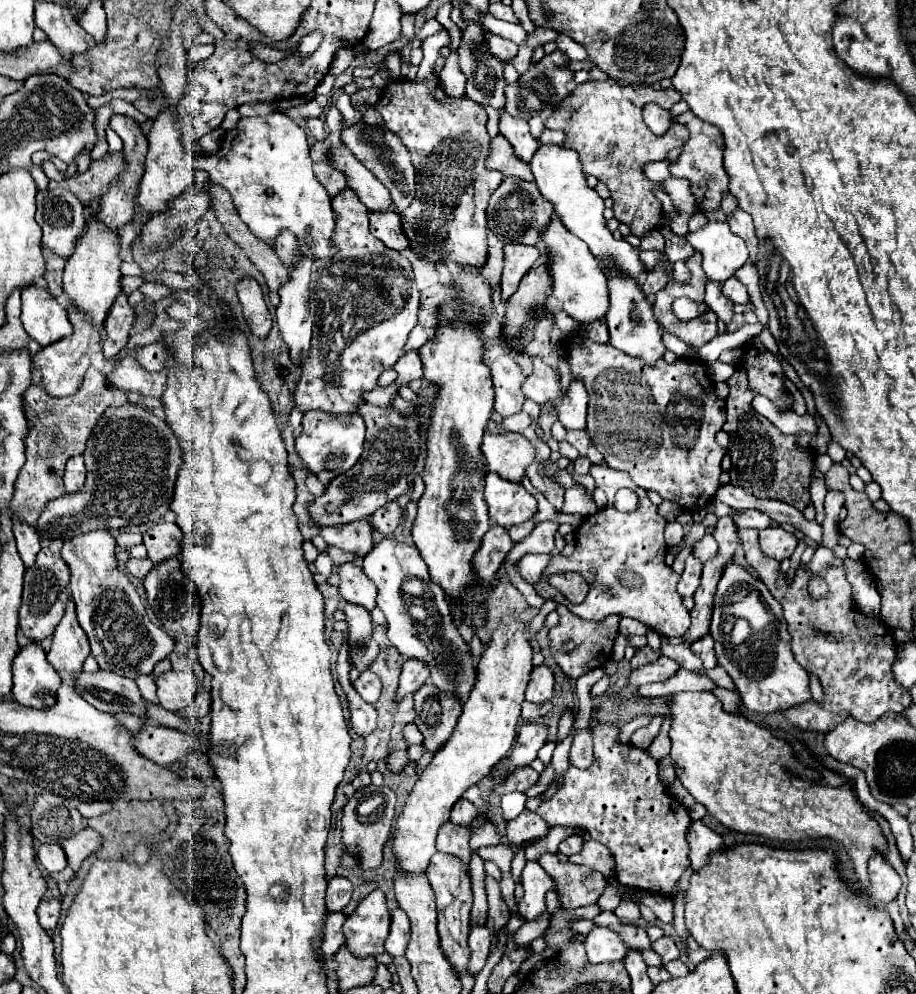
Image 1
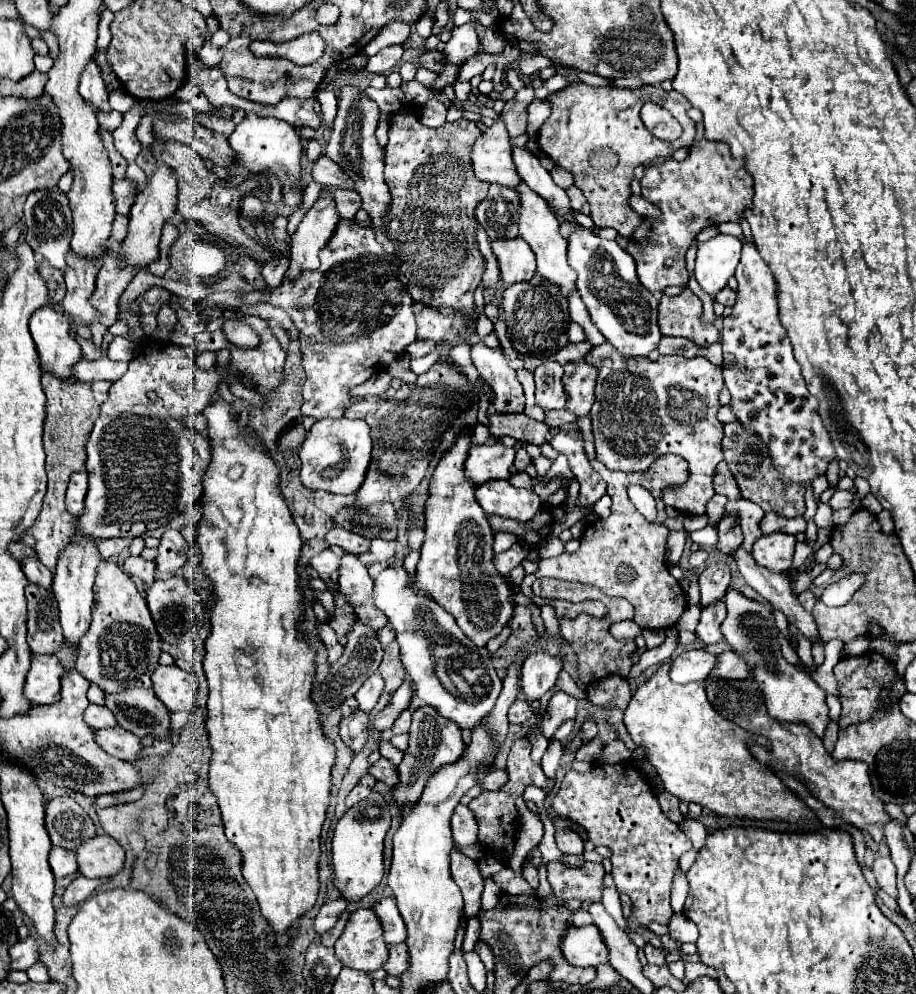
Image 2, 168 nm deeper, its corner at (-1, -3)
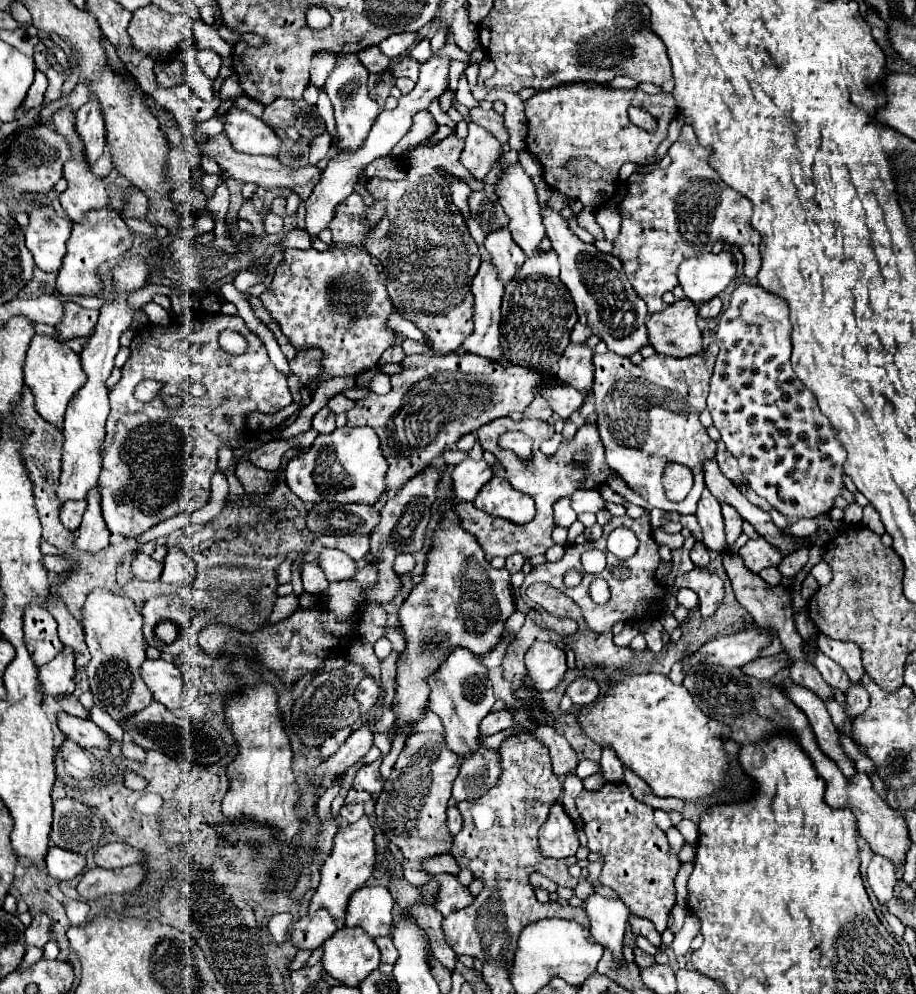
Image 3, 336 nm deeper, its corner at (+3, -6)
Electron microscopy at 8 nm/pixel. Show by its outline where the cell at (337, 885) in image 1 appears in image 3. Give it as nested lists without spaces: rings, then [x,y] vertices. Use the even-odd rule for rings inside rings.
[[[319,909],[315,913],[309,913],[309,915],[301,917],[293,925],[291,943],[297,949],[313,951],[313,949],[321,947],[335,931],[337,931],[337,925],[335,925],[333,917],[325,909]]]

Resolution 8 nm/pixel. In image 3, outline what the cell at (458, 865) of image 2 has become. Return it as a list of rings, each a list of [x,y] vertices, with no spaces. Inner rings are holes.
[[[443,873],[443,875],[437,875],[437,881],[441,885],[441,889],[437,891],[437,911],[443,917],[453,913],[453,911],[465,909],[473,901],[469,889],[461,887],[457,877]]]

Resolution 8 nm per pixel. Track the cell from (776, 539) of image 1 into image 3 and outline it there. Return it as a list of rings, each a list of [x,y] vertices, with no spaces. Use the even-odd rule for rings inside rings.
[[[763,537],[749,539],[737,553],[743,557],[747,569],[751,569],[753,573],[759,573],[767,567],[777,567],[783,559],[783,555],[777,549],[773,549],[773,545],[769,545]]]

